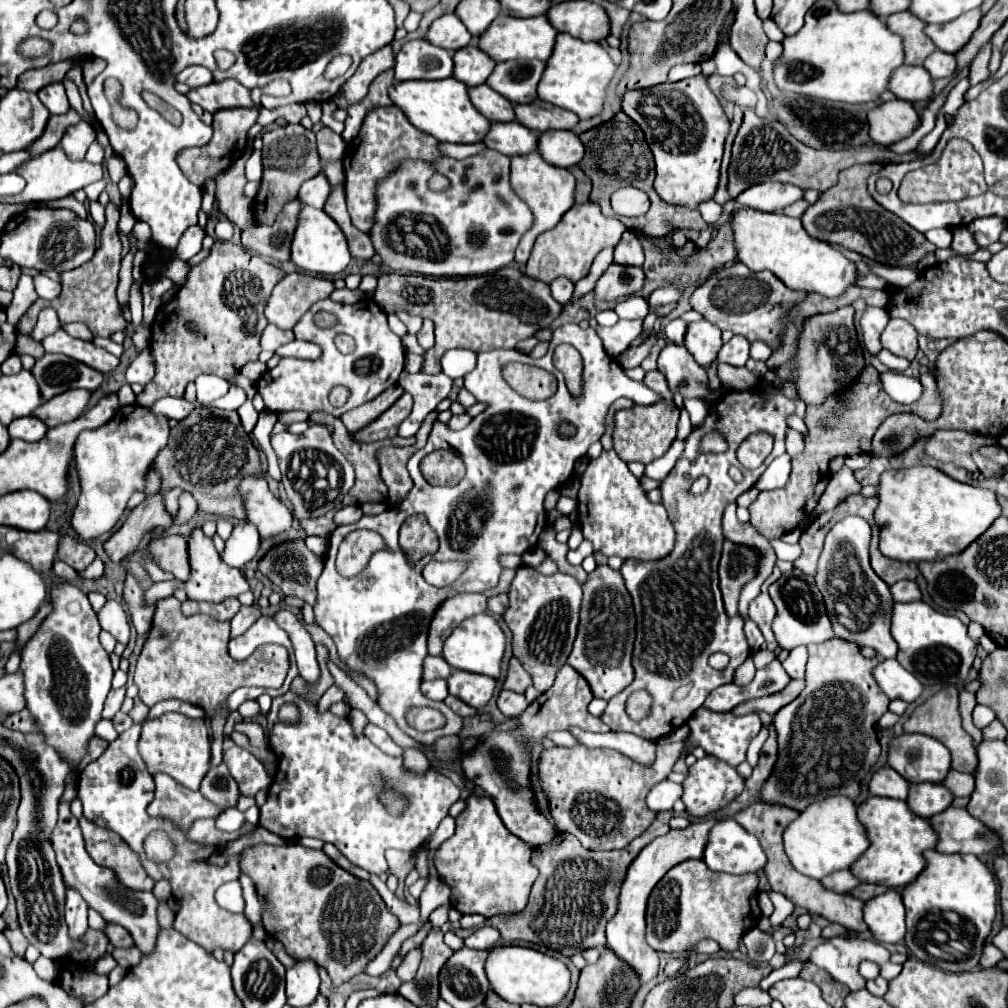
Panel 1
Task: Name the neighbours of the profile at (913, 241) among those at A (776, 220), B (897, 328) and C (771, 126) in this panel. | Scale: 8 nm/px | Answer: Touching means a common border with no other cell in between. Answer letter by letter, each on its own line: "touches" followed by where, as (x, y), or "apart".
A: touches (815, 237)
B: apart
C: touches (847, 168)

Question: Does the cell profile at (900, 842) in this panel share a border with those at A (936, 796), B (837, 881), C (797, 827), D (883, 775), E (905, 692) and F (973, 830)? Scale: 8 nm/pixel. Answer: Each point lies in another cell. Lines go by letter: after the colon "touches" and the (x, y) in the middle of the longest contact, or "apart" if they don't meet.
A: touches (915, 812)
B: touches (856, 875)
C: touches (866, 835)
D: touches (888, 797)
E: apart
F: touches (935, 832)

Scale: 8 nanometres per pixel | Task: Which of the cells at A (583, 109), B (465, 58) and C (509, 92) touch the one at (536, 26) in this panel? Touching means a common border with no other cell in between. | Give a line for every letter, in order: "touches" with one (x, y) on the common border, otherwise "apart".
A: touches (553, 47)
B: touches (485, 52)
C: touches (522, 59)

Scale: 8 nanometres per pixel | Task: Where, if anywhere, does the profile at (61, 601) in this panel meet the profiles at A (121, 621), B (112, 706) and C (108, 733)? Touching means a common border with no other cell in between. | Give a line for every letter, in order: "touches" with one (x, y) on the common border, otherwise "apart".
A: touches (98, 621)
B: touches (104, 703)
C: touches (96, 726)

